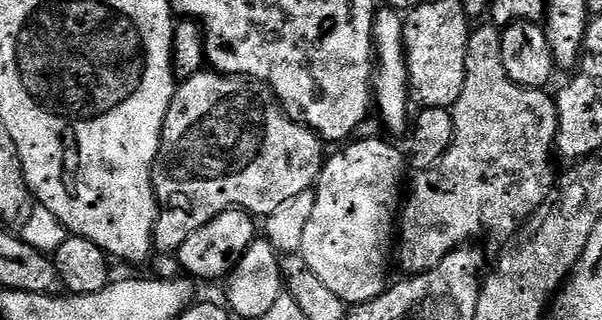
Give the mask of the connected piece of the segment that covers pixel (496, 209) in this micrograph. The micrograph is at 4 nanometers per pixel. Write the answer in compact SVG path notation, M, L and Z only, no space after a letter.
M491 22L471 29L462 98L450 110L456 131L454 142L436 165L417 171L413 180L411 177L398 217L398 252L400 248L400 264L405 273L429 272L446 254L475 241L472 239L483 232L492 236L514 235L523 220L531 221L545 207L558 183L558 172L552 169L558 134L556 101L547 96L545 89L518 86L508 77L506 66L502 66L500 34L501 29Z

